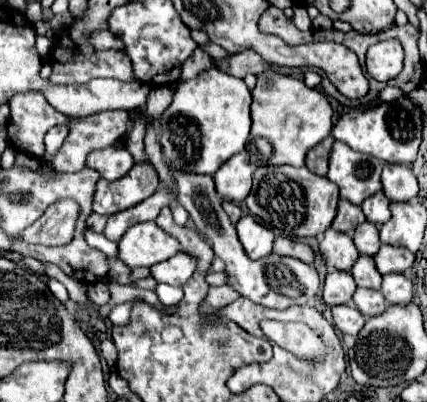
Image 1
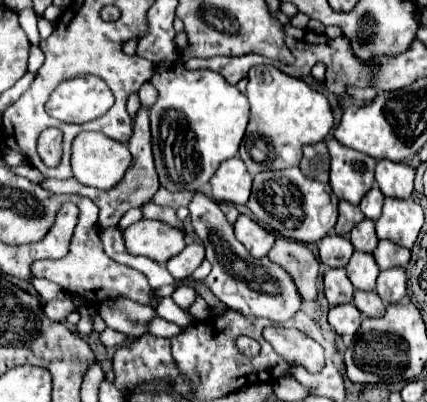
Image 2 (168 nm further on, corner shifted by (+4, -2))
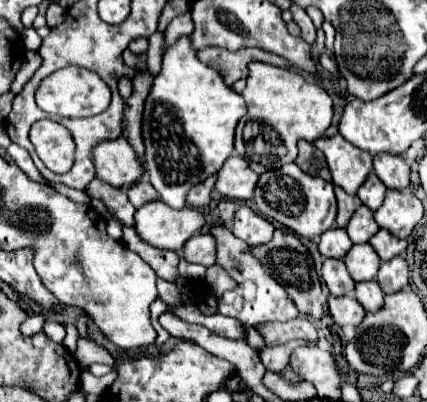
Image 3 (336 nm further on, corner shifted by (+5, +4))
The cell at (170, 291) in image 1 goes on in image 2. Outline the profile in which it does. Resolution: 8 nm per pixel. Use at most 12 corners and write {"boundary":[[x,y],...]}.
{"boundary":[[188,286],[176,288],[172,294],[182,310],[188,310],[196,292]]}

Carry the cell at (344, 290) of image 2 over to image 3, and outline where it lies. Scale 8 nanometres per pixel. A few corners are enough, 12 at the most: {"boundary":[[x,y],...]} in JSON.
{"boundary":[[325,260],[323,280],[333,296],[353,296],[343,260]]}

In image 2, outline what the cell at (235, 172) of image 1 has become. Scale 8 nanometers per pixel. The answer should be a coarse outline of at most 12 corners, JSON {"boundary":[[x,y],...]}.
{"boundary":[[234,156],[210,178],[216,202],[246,204],[252,176]]}

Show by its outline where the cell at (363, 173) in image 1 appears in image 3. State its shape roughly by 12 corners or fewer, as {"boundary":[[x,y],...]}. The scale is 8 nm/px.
{"boundary":[[341,134],[317,138],[333,184],[349,194],[373,170],[371,154]]}

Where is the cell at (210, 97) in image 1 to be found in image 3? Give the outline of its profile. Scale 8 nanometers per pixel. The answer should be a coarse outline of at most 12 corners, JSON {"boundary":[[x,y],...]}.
{"boundary":[[189,36],[165,50],[141,122],[163,202],[223,166],[245,112]]}

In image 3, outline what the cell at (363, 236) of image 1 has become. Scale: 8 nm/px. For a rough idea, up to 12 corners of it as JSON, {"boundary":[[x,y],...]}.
{"boundary":[[359,206],[347,224],[353,244],[365,244],[379,230],[373,212]]}

